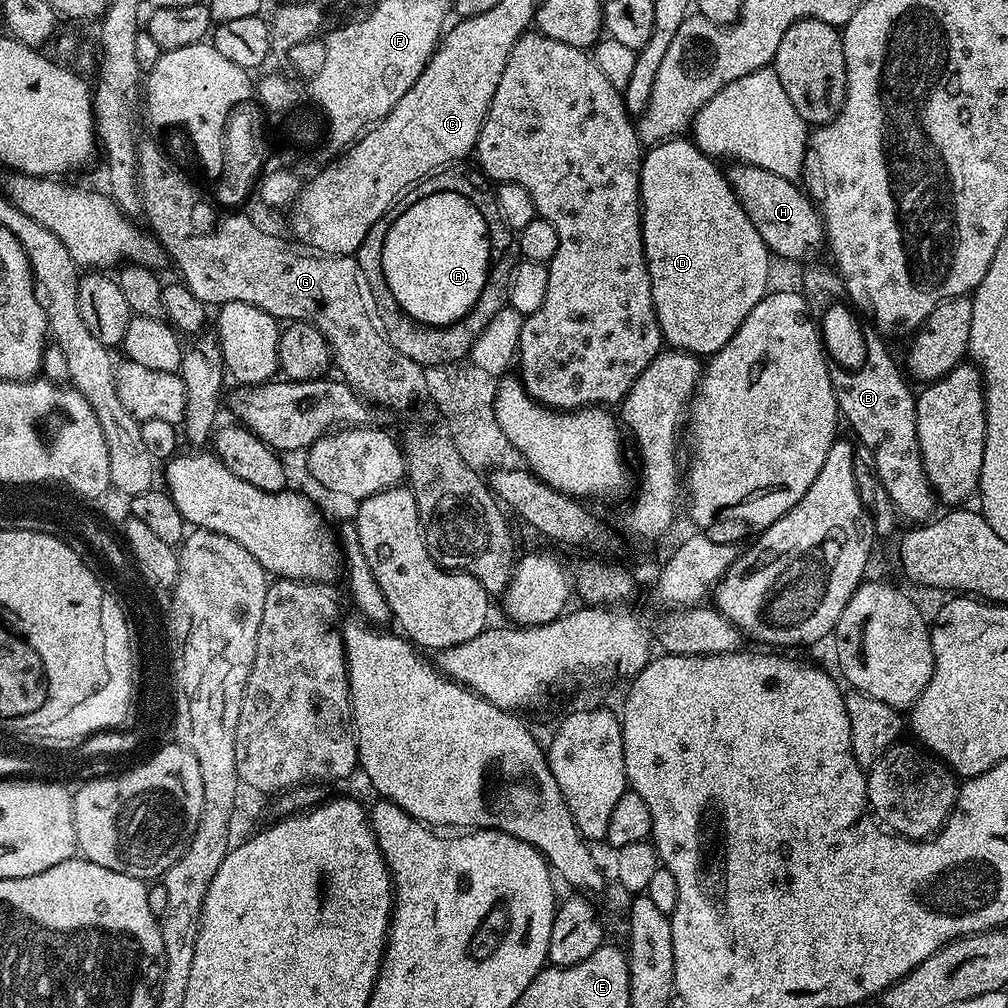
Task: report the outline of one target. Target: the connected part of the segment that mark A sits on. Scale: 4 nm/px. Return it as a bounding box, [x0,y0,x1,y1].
[382,192,494,327]

